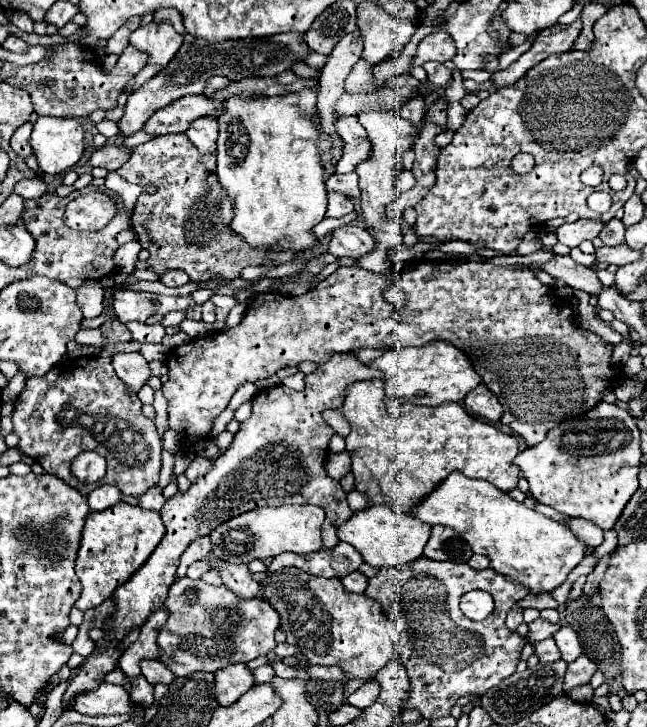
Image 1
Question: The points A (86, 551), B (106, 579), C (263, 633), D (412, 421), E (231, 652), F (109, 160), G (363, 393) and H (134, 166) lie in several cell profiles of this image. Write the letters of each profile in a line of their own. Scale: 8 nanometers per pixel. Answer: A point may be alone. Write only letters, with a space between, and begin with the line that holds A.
A B
C E
D G
F
H

